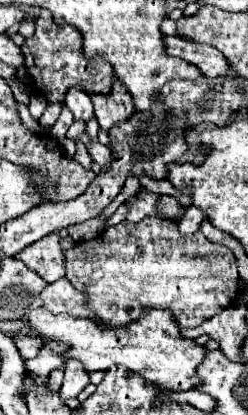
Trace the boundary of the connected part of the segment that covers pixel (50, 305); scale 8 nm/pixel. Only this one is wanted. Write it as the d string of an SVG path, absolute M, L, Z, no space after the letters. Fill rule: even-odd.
M66 278L48 284L40 296L44 300L44 308L52 314L86 316L86 294L78 294Z

